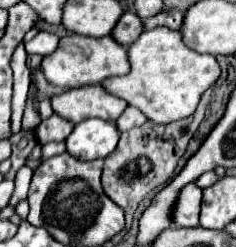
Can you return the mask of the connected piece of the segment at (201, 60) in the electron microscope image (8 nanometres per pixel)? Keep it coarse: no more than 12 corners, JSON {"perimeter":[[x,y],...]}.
{"perimeter":[[142,32],[106,92],[156,124],[196,110],[220,76],[180,32]]}

